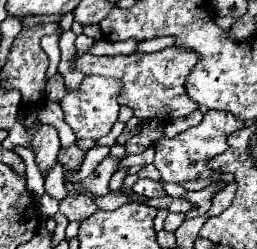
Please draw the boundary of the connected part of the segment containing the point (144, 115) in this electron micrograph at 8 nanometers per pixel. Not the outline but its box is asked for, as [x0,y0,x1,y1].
[76,47,198,121]

